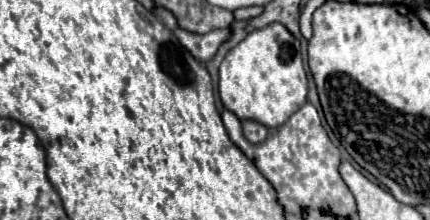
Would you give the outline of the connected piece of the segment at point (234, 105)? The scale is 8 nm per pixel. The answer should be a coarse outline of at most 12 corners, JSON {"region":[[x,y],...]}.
{"region":[[247,34],[221,62],[239,120],[281,126],[307,102],[299,40]]}

